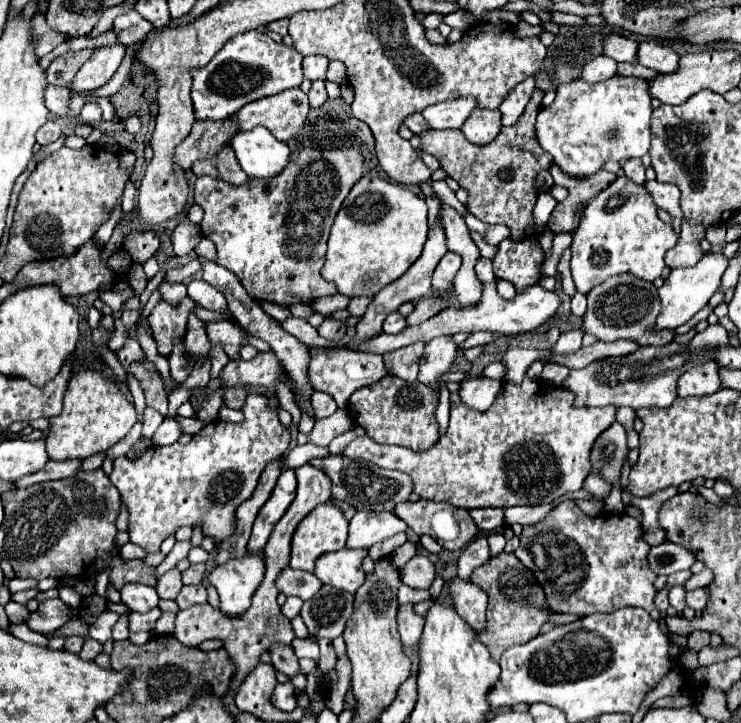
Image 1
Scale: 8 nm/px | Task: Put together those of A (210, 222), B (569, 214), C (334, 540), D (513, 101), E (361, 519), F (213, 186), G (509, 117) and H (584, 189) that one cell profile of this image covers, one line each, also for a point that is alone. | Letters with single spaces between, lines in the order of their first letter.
A F
B H
C
D G
E

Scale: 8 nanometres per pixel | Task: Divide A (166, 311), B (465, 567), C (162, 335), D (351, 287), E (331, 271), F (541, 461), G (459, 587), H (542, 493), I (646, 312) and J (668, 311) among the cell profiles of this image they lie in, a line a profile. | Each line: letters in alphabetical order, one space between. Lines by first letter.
A C
B
D E
F H
G
I
J

